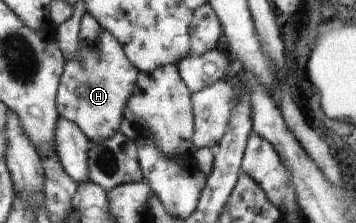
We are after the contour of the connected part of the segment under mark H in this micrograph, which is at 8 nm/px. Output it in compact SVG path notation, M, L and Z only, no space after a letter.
M102 30L99 39L94 44L81 41L79 54L81 59L78 62L66 61L66 67L61 73L57 89L56 107L60 118L73 121L92 143L96 143L110 139L118 131L122 113L124 113L129 100L128 95L131 97L134 95L132 89L138 83L140 71L136 69L135 65L132 65L131 61L128 61L120 41L112 37L108 30Z

